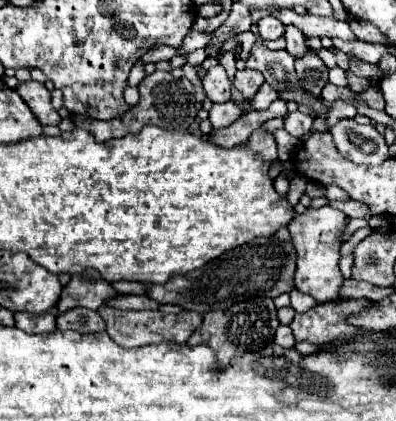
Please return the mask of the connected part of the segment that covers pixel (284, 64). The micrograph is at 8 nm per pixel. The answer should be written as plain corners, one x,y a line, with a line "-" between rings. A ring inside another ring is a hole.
254,44
248,62
248,68
252,70
260,70
266,78
266,82
270,86
274,86
274,90
278,92
278,98
286,100
286,102
296,102
296,104
304,104
312,110
314,116
326,114
332,110
332,106
326,106
322,96
314,96
308,94
298,78
296,78
296,70
294,70
294,58
286,52
286,50
268,50
260,44

